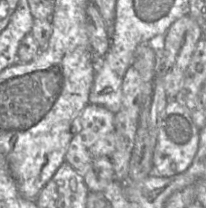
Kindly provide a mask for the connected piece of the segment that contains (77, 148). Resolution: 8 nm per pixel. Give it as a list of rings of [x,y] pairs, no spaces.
[[[88,103],[77,118],[76,132],[73,134],[65,154],[68,163],[82,177],[95,159],[111,157],[115,149],[115,114],[105,107]]]

